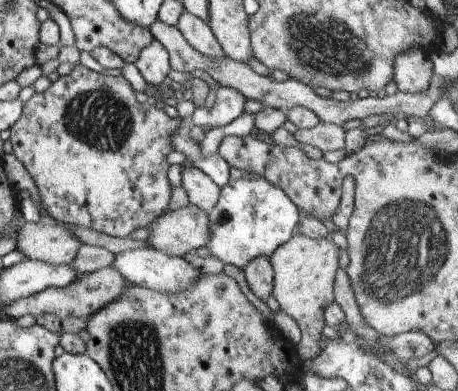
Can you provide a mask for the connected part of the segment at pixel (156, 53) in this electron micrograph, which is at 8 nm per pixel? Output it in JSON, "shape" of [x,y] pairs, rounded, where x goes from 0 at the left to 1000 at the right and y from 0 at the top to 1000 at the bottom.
{"shape":[[[330,100],[328,110],[301,138],[293,159],[319,215],[347,215],[369,189],[367,138],[345,102]]]}

